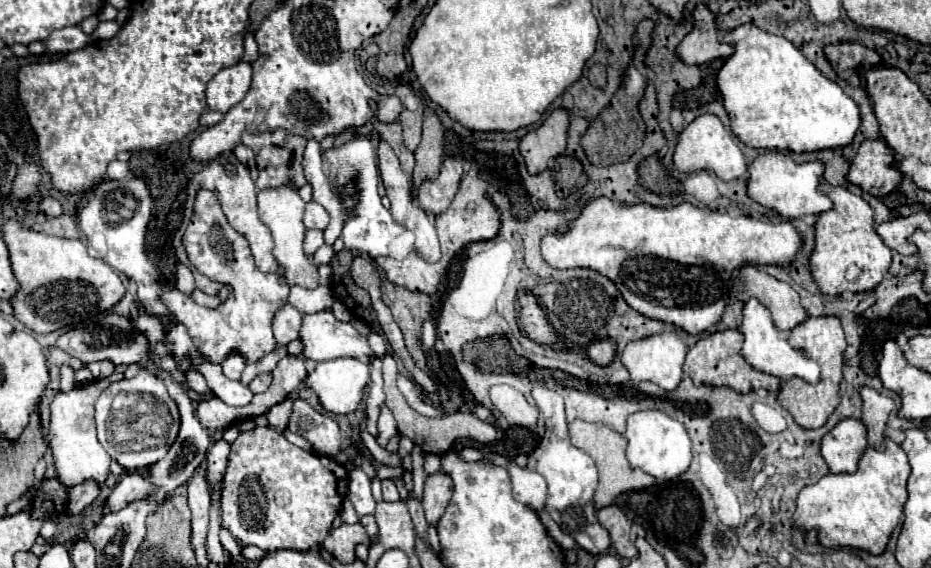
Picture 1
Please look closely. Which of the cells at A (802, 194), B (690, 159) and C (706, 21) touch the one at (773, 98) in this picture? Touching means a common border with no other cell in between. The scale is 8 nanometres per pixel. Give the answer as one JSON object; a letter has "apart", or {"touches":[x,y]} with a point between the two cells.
{"A":{"touches":[777,150]},"B":{"touches":[733,134]},"C":{"touches":[727,43]}}

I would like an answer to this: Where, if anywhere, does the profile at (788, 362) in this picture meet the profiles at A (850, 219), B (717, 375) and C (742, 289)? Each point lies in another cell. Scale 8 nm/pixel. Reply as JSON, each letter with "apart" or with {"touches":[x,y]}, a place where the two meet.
{"A":"apart","B":{"touches":[751,364]},"C":{"touches":[768,309]}}

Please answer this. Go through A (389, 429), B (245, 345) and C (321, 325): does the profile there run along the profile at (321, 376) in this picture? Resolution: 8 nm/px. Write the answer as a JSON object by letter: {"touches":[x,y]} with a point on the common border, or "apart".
{"A":"apart","B":"apart","C":{"touches":[345,356]}}

